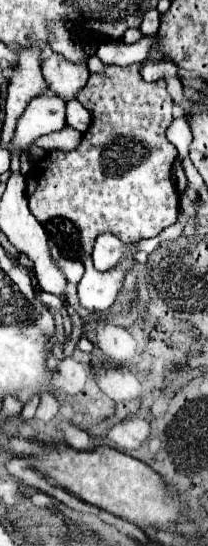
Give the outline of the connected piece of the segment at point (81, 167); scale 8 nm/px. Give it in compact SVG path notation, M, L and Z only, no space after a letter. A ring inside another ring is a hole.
M109 65L105 75L91 75L87 85L77 95L79 103L93 115L93 123L83 135L83 141L73 151L49 151L41 163L35 163L27 175L29 209L39 223L47 223L53 217L67 217L81 233L83 251L91 255L95 239L101 233L113 233L123 243L137 239L157 237L163 229L173 225L179 217L179 191L171 179L171 169L177 159L177 149L165 137L167 127L173 121L173 101L167 93L165 81L147 83L139 75L141 65L127 67Z

